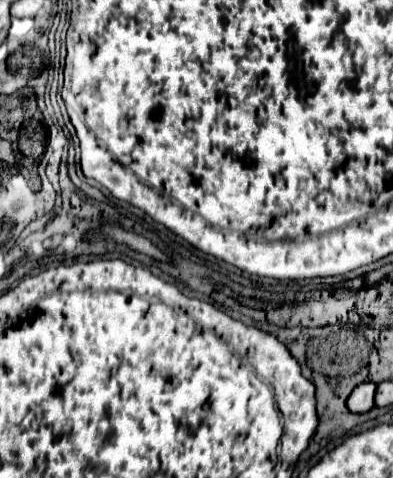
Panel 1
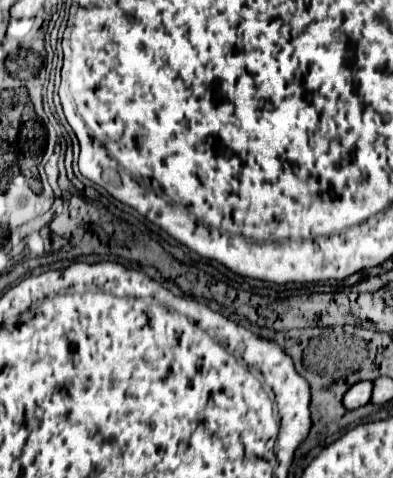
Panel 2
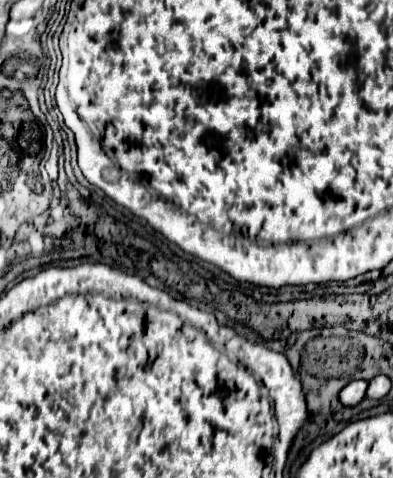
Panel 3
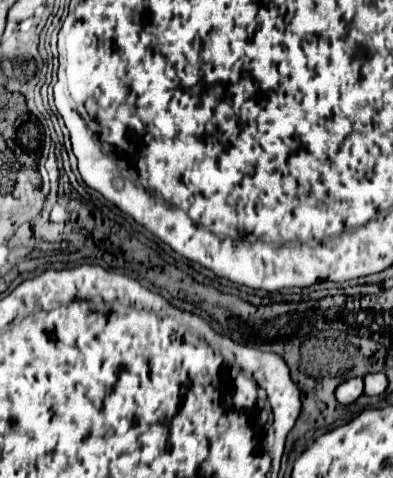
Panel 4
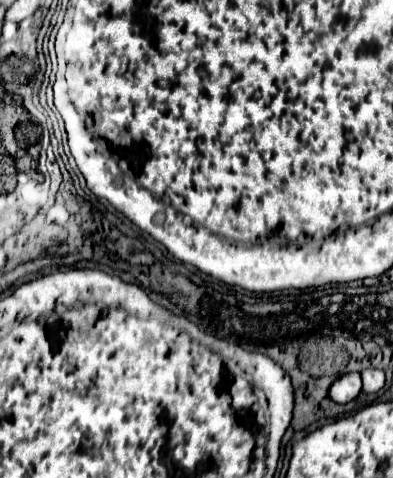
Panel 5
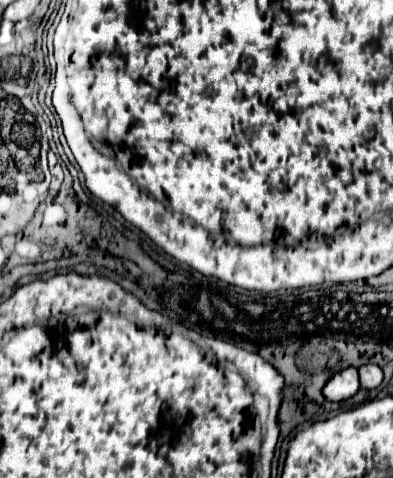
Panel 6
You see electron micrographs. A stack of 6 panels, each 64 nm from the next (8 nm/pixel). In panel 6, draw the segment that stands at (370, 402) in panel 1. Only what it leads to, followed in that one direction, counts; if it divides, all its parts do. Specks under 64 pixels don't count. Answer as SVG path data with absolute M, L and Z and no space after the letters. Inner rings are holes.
M344 368L340 372L336 372L322 388L322 394L326 400L330 402L340 402L346 400L350 396L354 396L360 388L358 382L358 370L356 368Z

